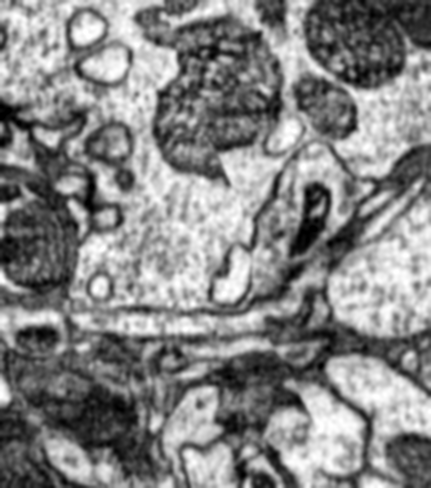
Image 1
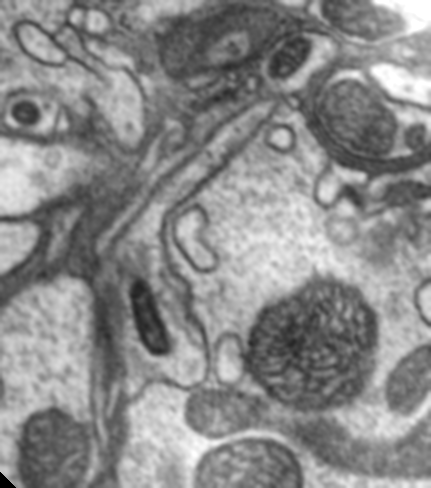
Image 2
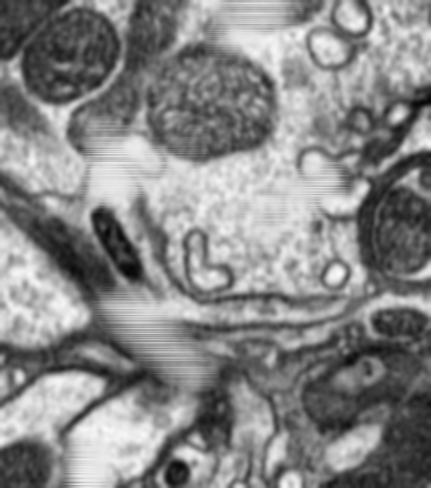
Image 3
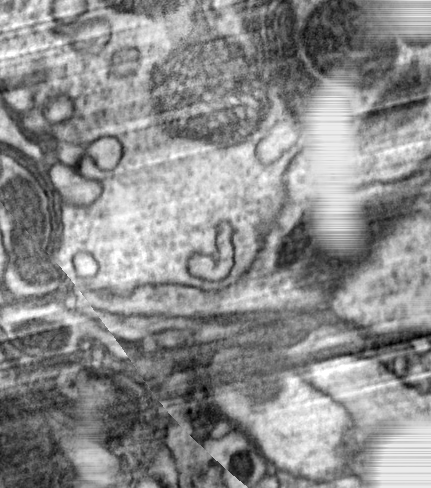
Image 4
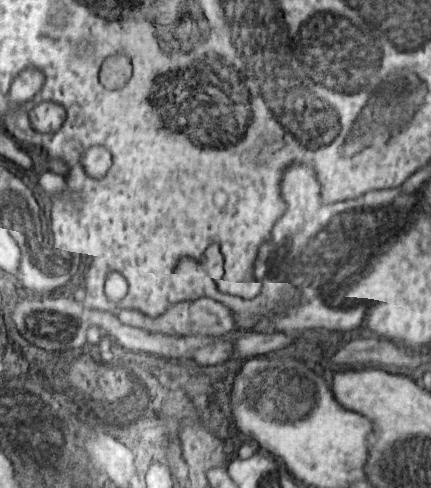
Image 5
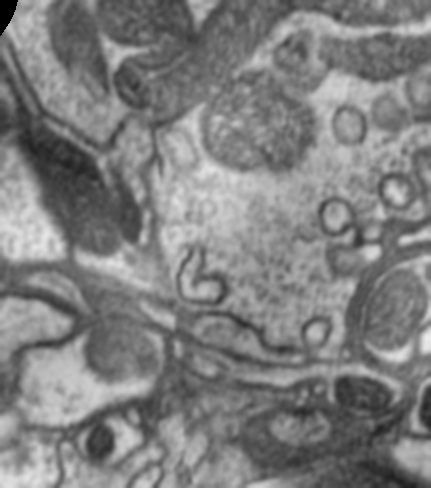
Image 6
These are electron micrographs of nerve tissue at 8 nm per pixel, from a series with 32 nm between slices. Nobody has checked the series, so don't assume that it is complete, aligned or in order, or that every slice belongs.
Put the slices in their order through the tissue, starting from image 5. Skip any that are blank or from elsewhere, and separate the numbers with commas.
5, 6, 4, 3, 2, 1

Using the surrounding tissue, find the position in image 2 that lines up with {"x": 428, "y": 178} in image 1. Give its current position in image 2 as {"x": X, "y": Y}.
{"x": 97, "y": 435}

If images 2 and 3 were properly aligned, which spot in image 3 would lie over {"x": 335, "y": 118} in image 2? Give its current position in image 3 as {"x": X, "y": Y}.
{"x": 388, "y": 247}

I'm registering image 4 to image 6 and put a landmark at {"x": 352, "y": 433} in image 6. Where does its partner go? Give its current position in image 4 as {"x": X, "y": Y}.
{"x": 37, "y": 375}

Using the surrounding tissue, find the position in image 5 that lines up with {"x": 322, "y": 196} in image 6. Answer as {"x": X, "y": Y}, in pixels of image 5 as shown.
{"x": 116, "y": 147}

